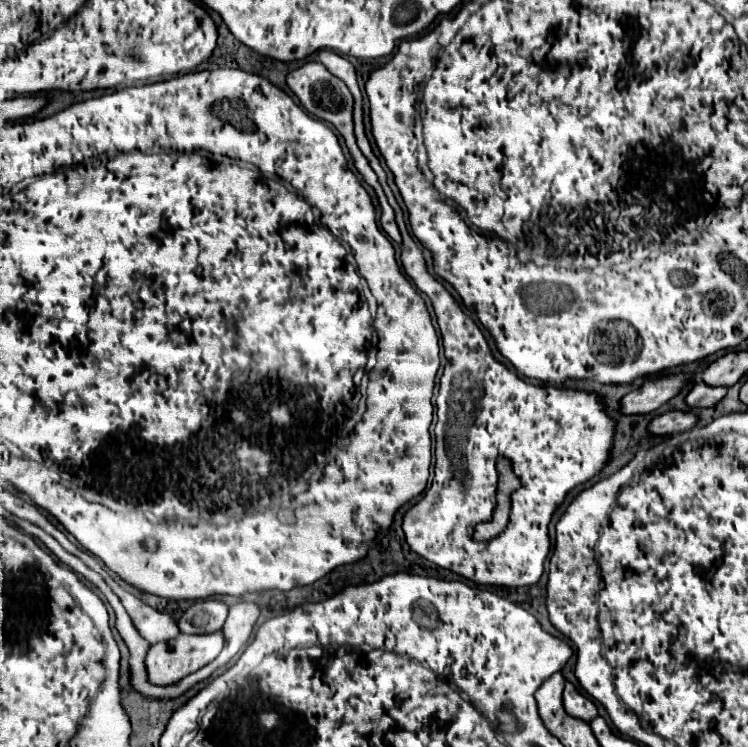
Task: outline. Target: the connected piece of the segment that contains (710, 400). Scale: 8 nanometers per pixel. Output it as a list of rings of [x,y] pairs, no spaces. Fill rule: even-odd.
[[[698,382],[692,386],[690,394],[686,396],[686,402],[692,408],[706,408],[706,406],[716,406],[726,394],[728,394],[728,388],[708,386],[704,382]]]

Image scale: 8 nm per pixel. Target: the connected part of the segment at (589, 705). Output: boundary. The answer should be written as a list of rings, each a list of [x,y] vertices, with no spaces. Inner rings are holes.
[[[566,682],[566,688],[564,688],[564,708],[570,716],[576,716],[586,722],[590,722],[598,716],[596,704],[590,698],[586,698],[584,694],[580,694],[576,690],[576,686],[570,682]]]

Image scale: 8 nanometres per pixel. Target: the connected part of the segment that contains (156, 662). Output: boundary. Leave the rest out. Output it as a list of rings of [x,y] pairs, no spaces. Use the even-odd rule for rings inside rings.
[[[222,630],[218,632],[212,632],[212,634],[180,634],[168,642],[160,642],[160,644],[154,644],[150,648],[150,654],[148,654],[148,660],[146,660],[146,668],[148,668],[148,676],[152,678],[154,684],[174,684],[178,682],[180,678],[200,670],[202,666],[210,664],[218,654],[220,650],[224,648],[224,634]]]

